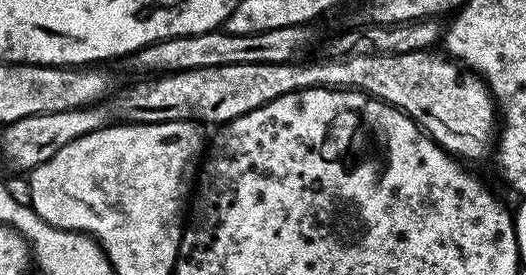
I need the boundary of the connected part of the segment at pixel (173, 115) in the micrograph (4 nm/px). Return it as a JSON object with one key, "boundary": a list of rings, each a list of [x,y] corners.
{"boundary":[[[427,50],[412,54],[364,54],[321,58],[311,64],[291,62],[288,64],[257,64],[244,66],[204,66],[204,70],[184,70],[155,75],[153,78],[138,78],[135,84],[122,88],[114,100],[115,117],[135,124],[159,124],[173,120],[196,120],[203,125],[221,126],[229,120],[240,118],[284,94],[303,92],[309,88],[341,88],[366,92],[386,104],[405,112],[425,135],[430,136],[451,156],[463,161],[482,160],[496,148],[496,105],[485,80],[476,72],[455,62],[449,55],[437,56],[437,51]]]}

